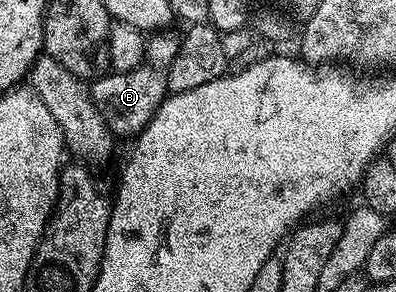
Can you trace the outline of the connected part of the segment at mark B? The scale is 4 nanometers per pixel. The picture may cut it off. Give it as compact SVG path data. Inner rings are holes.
M155 32L147 40L146 55L132 71L111 72L93 82L92 93L96 98L97 106L105 114L106 124L111 132L119 138L121 136L133 138L141 133L168 96L168 67L172 67L172 59L176 59L180 40L177 32L175 34L170 32Z

